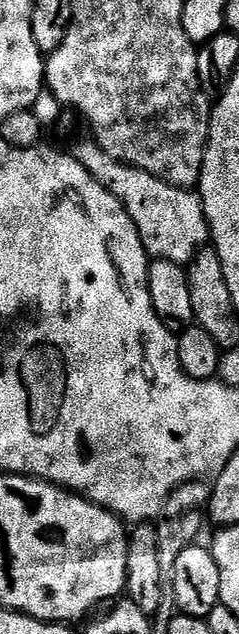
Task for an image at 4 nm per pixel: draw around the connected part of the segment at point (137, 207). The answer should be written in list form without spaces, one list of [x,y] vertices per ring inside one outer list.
[[[94,140],[80,142],[70,150],[72,157],[102,184],[130,212],[130,220],[134,220],[134,228],[138,228],[138,236],[142,236],[144,250],[149,259],[170,260],[187,264],[196,259],[197,254],[210,242],[210,231],[204,205],[195,189],[175,186],[166,180],[158,180],[158,176],[150,176],[150,172],[142,172],[142,168],[134,168],[128,162],[119,162],[110,156]]]

